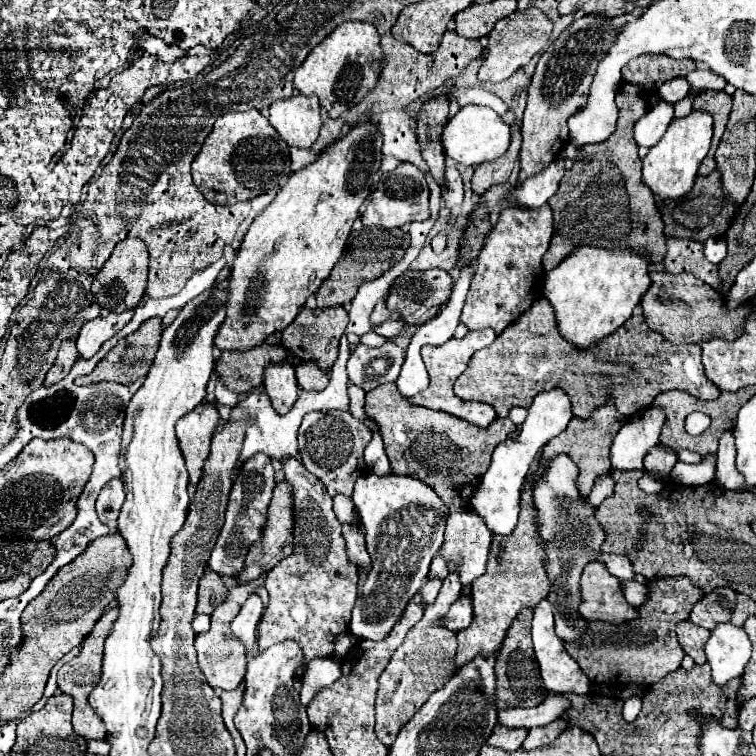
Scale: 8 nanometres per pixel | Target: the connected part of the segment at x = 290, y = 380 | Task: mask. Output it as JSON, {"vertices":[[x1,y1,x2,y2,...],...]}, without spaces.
{"vertices":[[289,361,267,365,263,385,265,385,265,391,277,413,287,413,293,407,293,403,297,401,299,391,301,391,297,385,295,367]]}

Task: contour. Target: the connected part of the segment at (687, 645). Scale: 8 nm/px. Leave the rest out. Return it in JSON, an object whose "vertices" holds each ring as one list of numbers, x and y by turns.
{"vertices":[[689,619,687,621,679,621,675,627,679,645,683,647,683,651,687,655,693,657,695,663,705,663,705,641,709,639,711,631,701,629,697,625,693,625]]}

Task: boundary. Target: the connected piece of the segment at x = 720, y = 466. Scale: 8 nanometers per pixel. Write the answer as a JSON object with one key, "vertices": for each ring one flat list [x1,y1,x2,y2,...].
{"vertices":[[725,431,719,439,719,451,717,451,717,473,715,481,721,487,735,489,735,491,753,491,751,487,745,485,745,479,737,473,735,469,735,443,733,443,733,433]]}

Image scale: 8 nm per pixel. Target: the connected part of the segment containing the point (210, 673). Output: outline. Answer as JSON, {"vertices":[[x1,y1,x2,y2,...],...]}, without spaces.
{"vertices":[[223,601,221,605,215,607,215,611,211,613,211,629,207,633,199,633,195,637,195,649,197,649,197,665,203,671,207,683,213,689,225,689,231,691,235,689,243,677,245,677,245,647,237,641,237,637,233,637,229,623,231,619,239,613,239,605,235,601]]}

